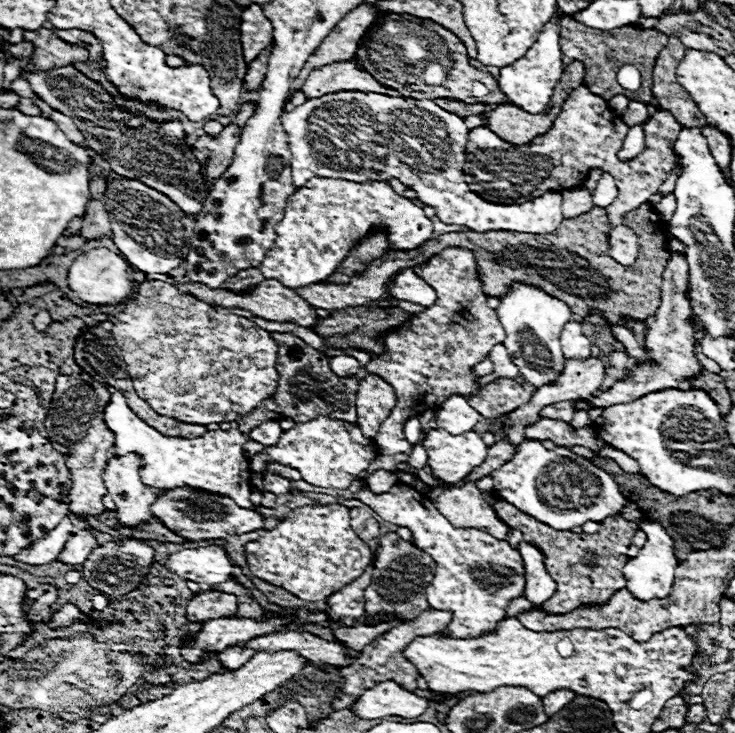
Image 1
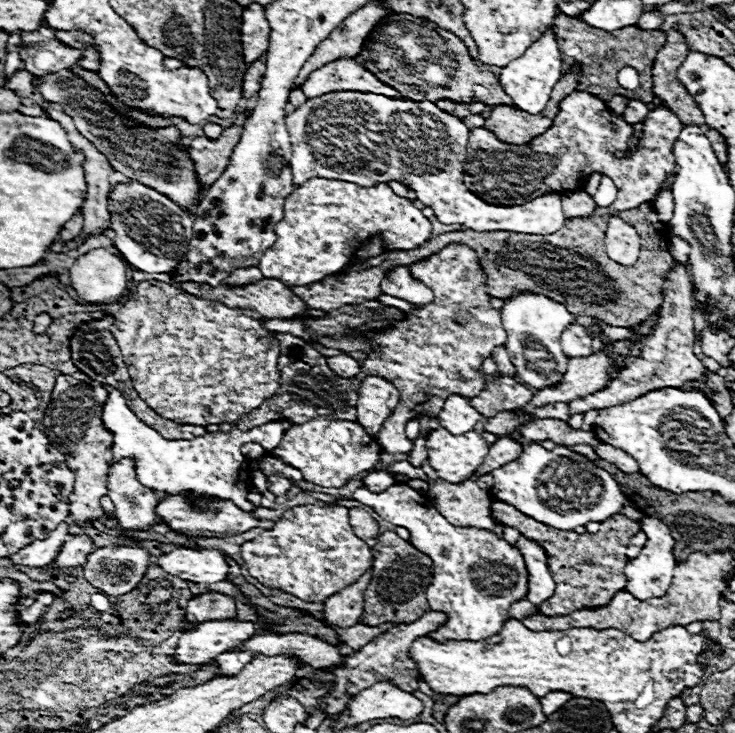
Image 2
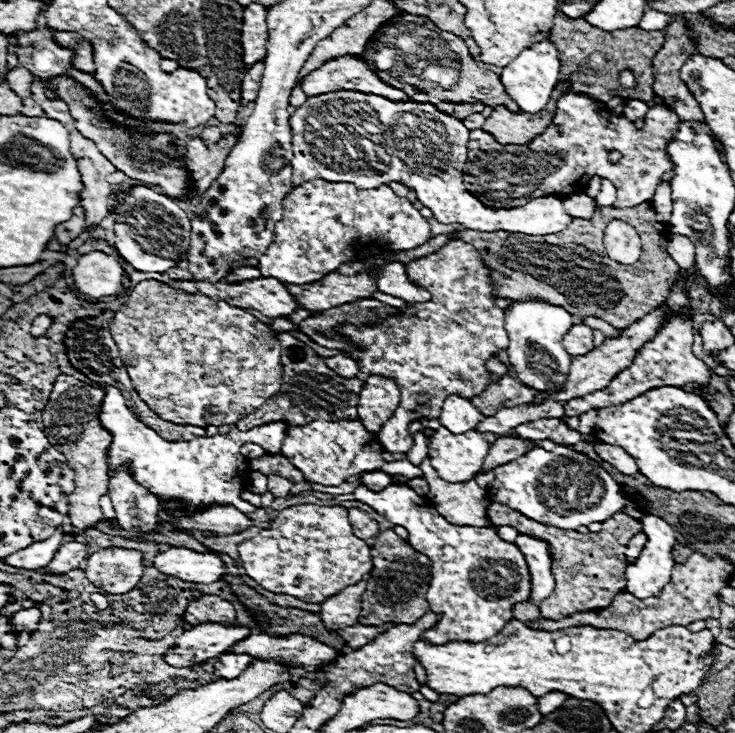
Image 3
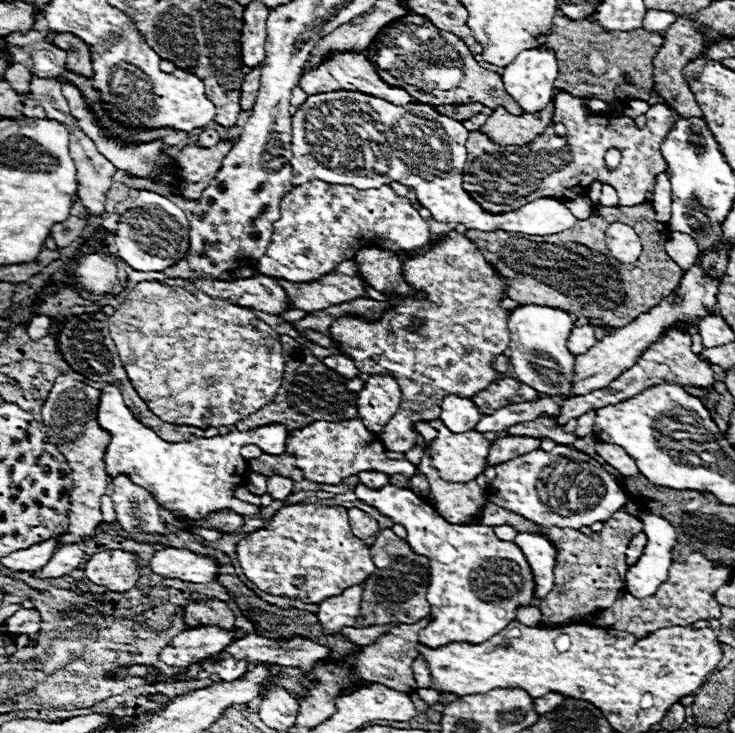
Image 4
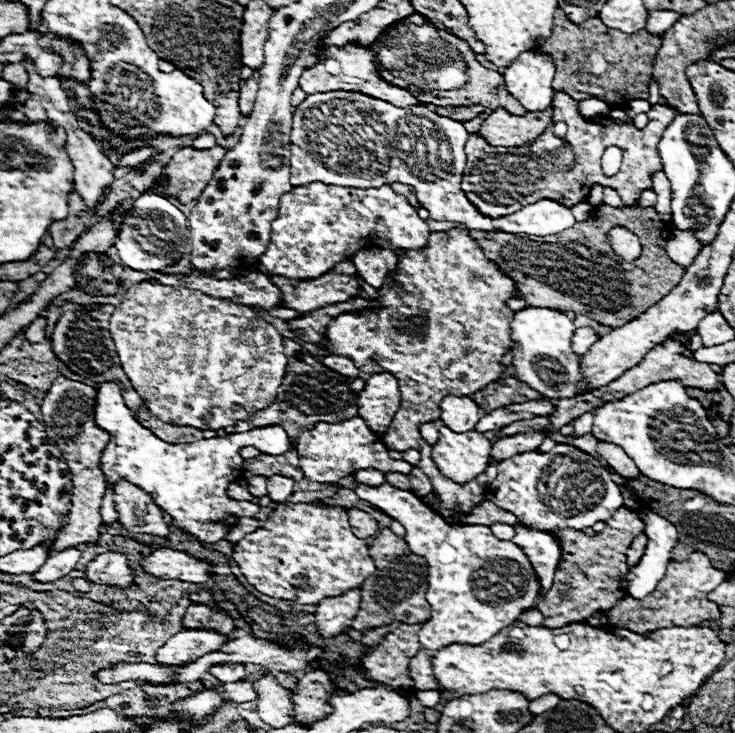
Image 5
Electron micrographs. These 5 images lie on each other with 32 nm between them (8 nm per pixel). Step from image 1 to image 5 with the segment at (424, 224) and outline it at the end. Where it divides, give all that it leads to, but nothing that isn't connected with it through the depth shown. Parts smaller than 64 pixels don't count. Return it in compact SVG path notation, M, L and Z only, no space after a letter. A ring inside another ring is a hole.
M310 182L292 188L292 192L280 198L280 214L272 222L272 234L264 258L260 258L260 272L280 274L292 280L312 280L330 272L338 262L350 260L362 248L380 246L390 250L418 250L428 242L430 230L426 220L422 220L414 206L400 194L394 194L388 184L380 188L358 190L350 186L330 186L324 182Z

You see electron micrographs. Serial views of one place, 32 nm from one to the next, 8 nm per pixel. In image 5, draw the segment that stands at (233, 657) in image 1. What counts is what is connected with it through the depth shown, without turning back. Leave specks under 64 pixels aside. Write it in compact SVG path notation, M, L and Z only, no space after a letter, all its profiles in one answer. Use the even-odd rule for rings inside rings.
M220 664L220 666L212 666L210 674L216 676L220 682L238 682L246 678L246 666L238 666L238 664Z

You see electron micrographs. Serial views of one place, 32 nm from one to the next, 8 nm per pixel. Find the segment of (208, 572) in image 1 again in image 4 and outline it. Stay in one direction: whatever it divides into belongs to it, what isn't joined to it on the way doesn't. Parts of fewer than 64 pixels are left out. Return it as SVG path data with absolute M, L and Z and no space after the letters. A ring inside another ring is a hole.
M166 548L154 554L148 564L156 574L164 578L178 578L192 584L208 584L218 578L218 560L212 556L200 556L190 550Z

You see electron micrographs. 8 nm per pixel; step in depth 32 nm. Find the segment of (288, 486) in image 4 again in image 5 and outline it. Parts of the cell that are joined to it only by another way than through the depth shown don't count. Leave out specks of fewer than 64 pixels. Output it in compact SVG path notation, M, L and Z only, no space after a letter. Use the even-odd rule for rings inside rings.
M270 476L268 478L268 496L274 502L284 502L294 492L294 480L284 476Z

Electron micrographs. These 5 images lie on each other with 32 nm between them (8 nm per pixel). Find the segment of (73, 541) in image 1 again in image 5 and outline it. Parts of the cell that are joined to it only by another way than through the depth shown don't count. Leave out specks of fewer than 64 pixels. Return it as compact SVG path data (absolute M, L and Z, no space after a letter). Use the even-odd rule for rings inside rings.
M78 548L62 550L60 554L52 554L48 558L48 562L32 576L38 582L54 582L54 580L58 580L62 576L68 576L76 568L80 558L82 558L82 552Z

